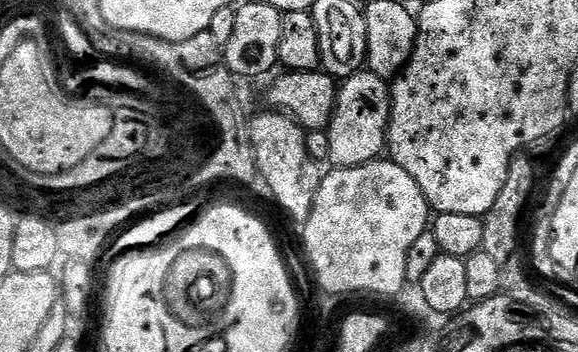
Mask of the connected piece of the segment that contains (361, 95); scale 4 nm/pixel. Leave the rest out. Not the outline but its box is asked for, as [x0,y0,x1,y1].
[329,70,393,168]

